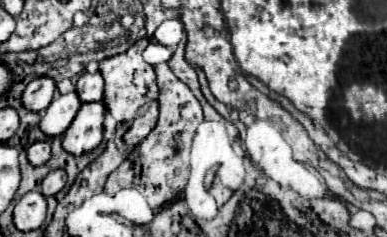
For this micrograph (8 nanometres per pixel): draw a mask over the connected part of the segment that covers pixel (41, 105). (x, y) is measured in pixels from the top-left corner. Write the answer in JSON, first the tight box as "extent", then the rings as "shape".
{"extent":[21,77,55,113],"shape":[[[37,77],[33,79],[25,91],[23,91],[23,97],[21,97],[21,103],[27,111],[35,111],[35,113],[41,113],[49,107],[49,103],[53,101],[53,95],[55,95],[55,81],[49,79],[49,77]]]}

